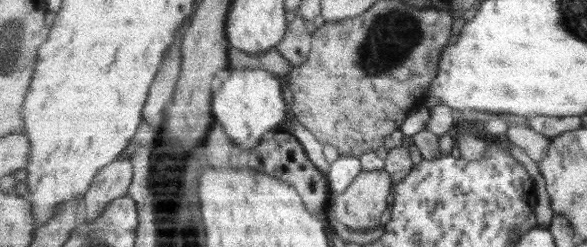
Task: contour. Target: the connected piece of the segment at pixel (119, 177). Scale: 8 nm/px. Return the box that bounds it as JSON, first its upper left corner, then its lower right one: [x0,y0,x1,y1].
[84,157,133,222]

